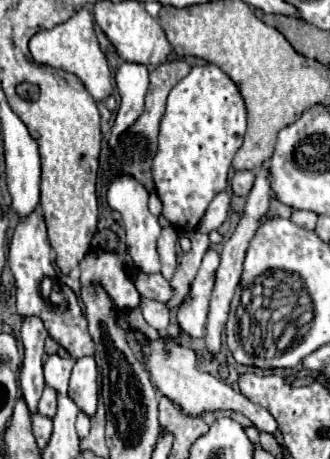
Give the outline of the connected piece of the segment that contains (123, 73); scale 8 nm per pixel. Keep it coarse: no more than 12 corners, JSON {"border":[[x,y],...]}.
{"border":[[122,63],[116,71],[120,109],[110,145],[144,111],[148,67]]}

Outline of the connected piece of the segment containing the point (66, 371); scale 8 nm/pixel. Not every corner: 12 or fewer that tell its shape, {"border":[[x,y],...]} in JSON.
{"border":[[50,355],[44,363],[46,385],[68,391],[72,359]]}

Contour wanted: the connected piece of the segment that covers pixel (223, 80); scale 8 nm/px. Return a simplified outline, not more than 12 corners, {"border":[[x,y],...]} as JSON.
{"border":[[216,65],[180,79],[152,177],[194,231],[226,189],[246,107]]}

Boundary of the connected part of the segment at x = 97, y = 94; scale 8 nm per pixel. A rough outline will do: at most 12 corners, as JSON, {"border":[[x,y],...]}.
{"border":[[88,9],[36,33],[32,59],[74,73],[96,101],[112,75]]}

